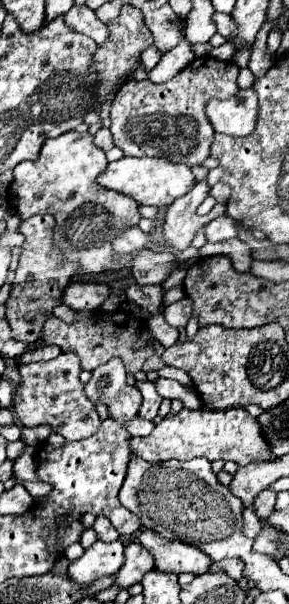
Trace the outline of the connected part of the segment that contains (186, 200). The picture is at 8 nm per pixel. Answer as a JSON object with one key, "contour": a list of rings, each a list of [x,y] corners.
{"contour":[[[208,181],[196,183],[186,195],[178,197],[166,213],[166,223],[164,223],[164,237],[166,243],[176,247],[176,249],[186,249],[198,227],[208,225],[214,219],[225,214],[225,205],[217,203],[210,213],[204,216],[196,215],[198,205],[210,195],[210,185]]]}

